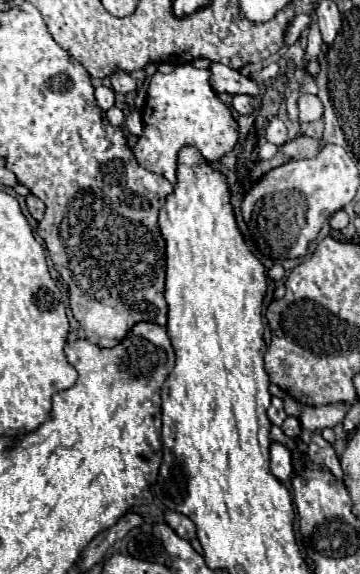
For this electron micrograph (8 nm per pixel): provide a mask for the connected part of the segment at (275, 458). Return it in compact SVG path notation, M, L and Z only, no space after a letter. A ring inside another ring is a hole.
M273 442L271 444L271 472L281 482L291 478L291 472L293 472L291 450L285 444L281 444L281 442Z

